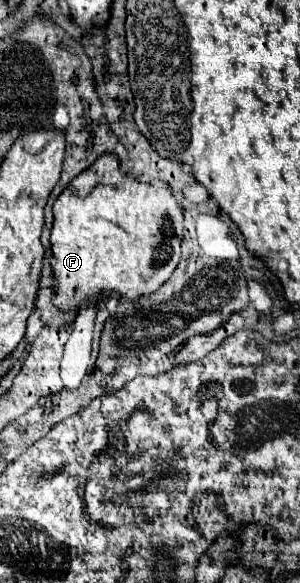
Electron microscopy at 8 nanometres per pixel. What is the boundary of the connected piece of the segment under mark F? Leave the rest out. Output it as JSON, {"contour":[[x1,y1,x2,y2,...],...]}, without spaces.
{"contour":[[102,156,90,172,68,184,52,210,52,290,54,304,62,312,78,312,86,300,112,294,126,300,148,296,172,276,180,260,184,214,172,190,126,176,114,156]]}

